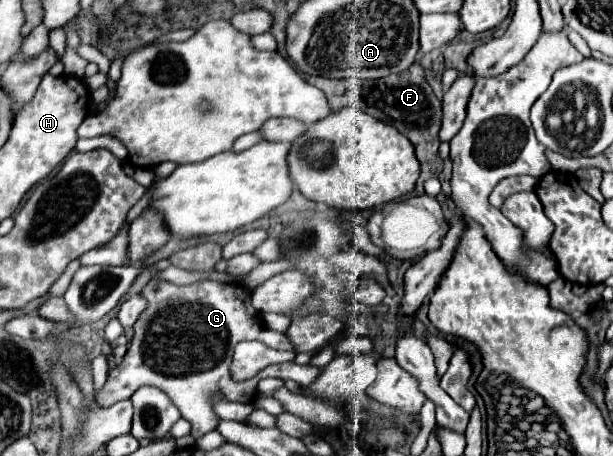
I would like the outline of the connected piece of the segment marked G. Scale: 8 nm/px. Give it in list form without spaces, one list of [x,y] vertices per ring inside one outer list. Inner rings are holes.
[[[151,280],[141,290],[141,296],[147,300],[147,308],[133,326],[135,336],[125,358],[109,372],[111,376],[107,376],[105,386],[97,394],[99,408],[109,408],[119,400],[127,400],[141,386],[157,386],[173,400],[181,416],[191,422],[191,436],[197,440],[209,430],[215,430],[219,424],[219,416],[213,412],[215,398],[225,398],[229,402],[251,402],[261,378],[273,376],[281,380],[295,380],[305,388],[321,374],[321,368],[311,364],[299,366],[295,362],[283,362],[267,366],[251,380],[231,380],[229,364],[237,342],[261,340],[277,350],[293,348],[285,334],[263,328],[257,310],[251,306],[251,292],[247,288],[217,280],[201,280],[189,286]]]

